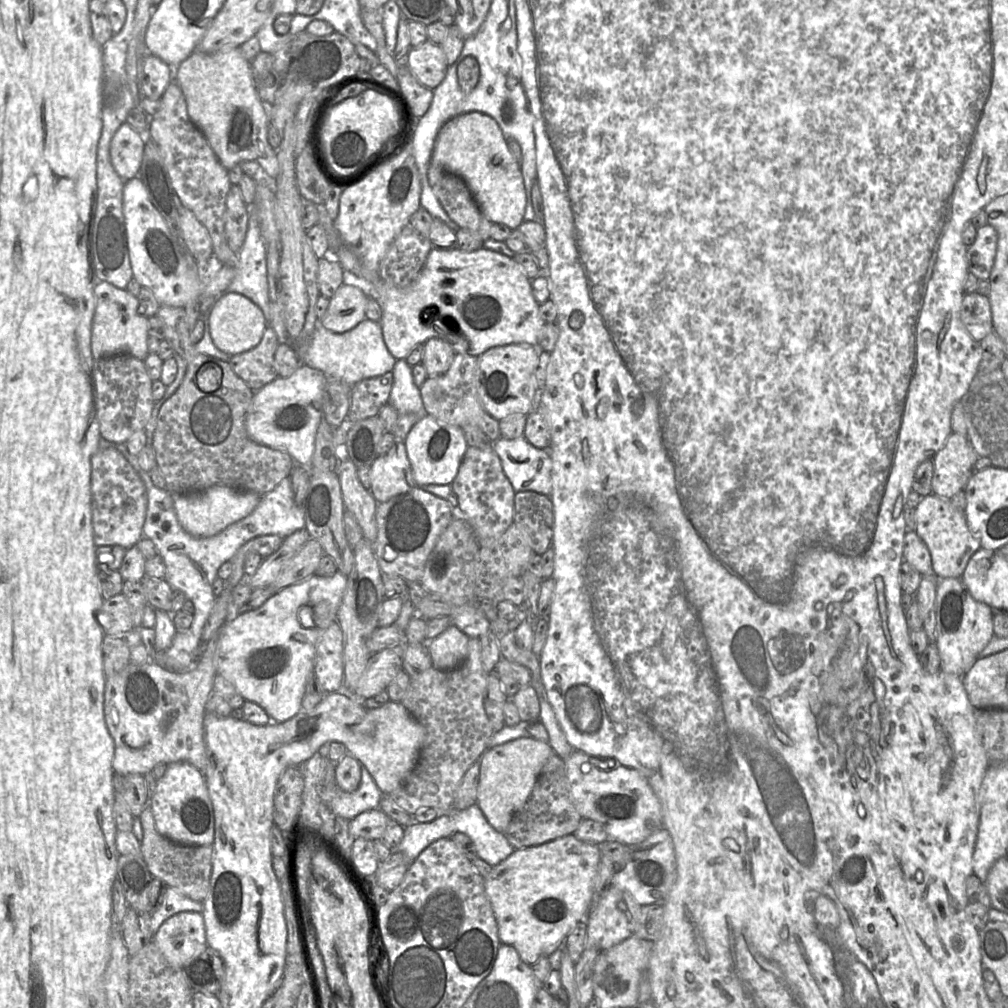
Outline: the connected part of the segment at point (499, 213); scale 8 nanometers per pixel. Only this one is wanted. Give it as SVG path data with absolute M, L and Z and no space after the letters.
M469 112L453 117L440 129L431 162L442 169L462 178L483 215L492 223L505 224L512 230L524 221L526 208L526 192L521 167L508 148L507 139L498 123L482 112Z

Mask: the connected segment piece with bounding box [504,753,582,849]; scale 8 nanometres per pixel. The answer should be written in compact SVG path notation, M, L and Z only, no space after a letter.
M553 753L543 766L529 799L514 814L504 835L514 849L528 848L573 835L581 821L571 798L564 760Z

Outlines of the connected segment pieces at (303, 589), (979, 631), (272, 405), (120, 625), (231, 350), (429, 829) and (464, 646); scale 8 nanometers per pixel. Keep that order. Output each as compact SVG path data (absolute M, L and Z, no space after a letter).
M339 570L330 577L313 574L276 592L257 609L231 616L219 630L215 652L217 674L231 682L245 700L261 706L273 721L284 722L294 717L302 710L306 682L314 672L318 638L331 623L337 622L337 612L346 589L347 578Z
M943 578L938 582L936 595L936 645L941 670L963 677L994 637L994 609L975 600L961 578Z
M301 364L290 376L277 377L254 395L245 419L246 431L255 442L287 452L296 464L309 468L315 435L323 418L323 392L327 376Z
M122 592L103 600L97 619L105 635L115 636L133 630L131 608Z
M225 293L213 304L208 325L211 338L216 347L229 355L236 355L251 350L262 339L267 322L261 309L246 296L239 293Z
M443 813L438 818L428 823L414 822L404 828L404 836L400 844L393 851L402 853L411 864L423 850L430 844L450 837L454 833L451 813Z
M451 625L427 642L433 667L446 671L460 666L467 657L468 641L469 637L465 633Z

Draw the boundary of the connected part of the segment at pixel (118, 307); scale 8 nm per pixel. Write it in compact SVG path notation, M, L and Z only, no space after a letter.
M98 281L94 287L95 313L92 320L91 352L94 360L109 355L129 354L144 360L148 353L148 318L140 312L138 298L126 289Z

